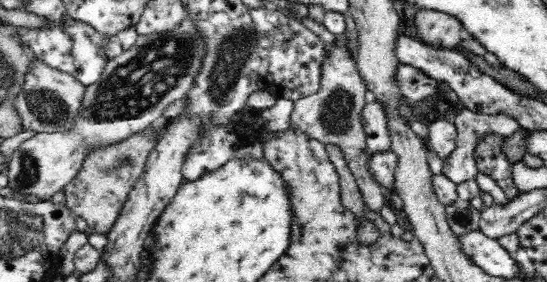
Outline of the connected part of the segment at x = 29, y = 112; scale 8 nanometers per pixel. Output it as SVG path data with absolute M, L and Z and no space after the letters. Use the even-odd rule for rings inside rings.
M35 64L27 74L23 91L16 99L16 106L23 115L25 129L44 132L45 135L70 132L76 126L76 119L83 109L88 85L81 83L74 75L49 67Z

